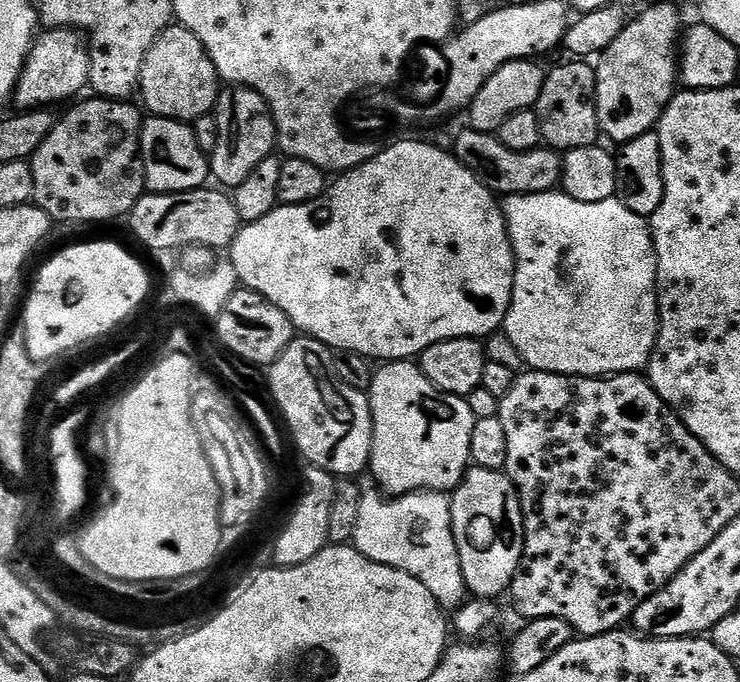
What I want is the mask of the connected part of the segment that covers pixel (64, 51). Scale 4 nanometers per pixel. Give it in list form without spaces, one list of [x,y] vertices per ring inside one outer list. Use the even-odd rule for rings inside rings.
[[[70,28],[44,30],[37,35],[28,61],[16,83],[15,107],[20,110],[44,110],[48,104],[60,104],[79,94],[90,84],[92,54],[85,37]]]

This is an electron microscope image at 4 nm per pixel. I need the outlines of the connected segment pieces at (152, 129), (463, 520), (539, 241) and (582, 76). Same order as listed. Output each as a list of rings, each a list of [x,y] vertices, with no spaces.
[[[152,116],[143,121],[140,130],[140,163],[144,165],[144,182],[148,192],[189,192],[203,188],[210,180],[209,157],[198,146],[195,131],[187,123]]]
[[[469,467],[464,481],[451,493],[452,529],[462,562],[462,578],[476,598],[497,598],[509,591],[524,557],[524,515],[520,493],[503,471]]]
[[[562,190],[538,194],[505,195],[502,200],[508,233],[516,255],[514,290],[502,332],[514,344],[514,349],[529,369],[537,372],[557,372],[563,376],[617,376],[619,372],[640,372],[647,369],[648,360],[656,345],[656,333],[660,331],[660,305],[656,291],[656,248],[652,245],[652,230],[645,217],[634,214],[618,198],[606,202],[578,202]]]
[[[588,62],[568,63],[572,64],[560,64],[553,72],[549,71],[545,75],[542,94],[538,98],[534,109],[538,114],[541,141],[547,147],[561,154],[574,150],[575,148],[597,143],[602,136],[600,123],[598,122],[598,110],[596,109],[596,69]]]

